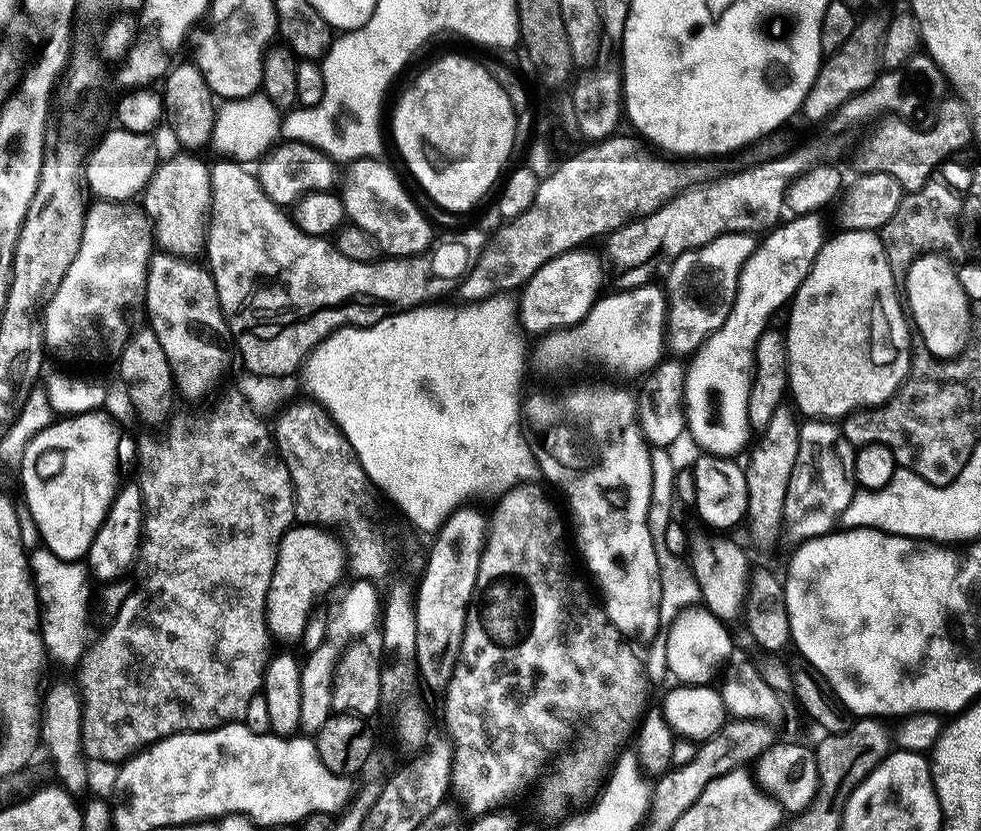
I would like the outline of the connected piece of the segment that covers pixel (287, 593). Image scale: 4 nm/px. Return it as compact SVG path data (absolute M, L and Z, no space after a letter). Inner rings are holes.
M297 523L288 529L278 546L270 590L266 594L264 621L273 641L299 641L306 630L308 615L317 607L319 596L324 596L346 576L346 557L343 545L331 531L315 524Z

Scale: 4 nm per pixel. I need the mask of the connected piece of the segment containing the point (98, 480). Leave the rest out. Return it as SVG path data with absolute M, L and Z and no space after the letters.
M104 410L57 419L26 445L18 475L24 483L24 500L28 503L28 512L44 539L41 540L43 545L63 560L83 561L90 550L90 542L94 542L94 534L98 534L122 484L120 428Z

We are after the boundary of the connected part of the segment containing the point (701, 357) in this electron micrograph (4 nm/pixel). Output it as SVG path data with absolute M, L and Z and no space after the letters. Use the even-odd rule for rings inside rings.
M819 213L792 216L771 229L757 243L755 250L750 254L750 258L740 269L740 281L736 287L736 297L726 322L722 322L720 329L696 349L690 360L692 365L690 363L687 365L684 373L686 432L689 437L692 435L696 439L697 446L705 453L736 458L739 457L738 454L744 447L746 447L745 449L749 447L748 403L752 389L752 373L756 366L756 343L761 334L764 333L765 328L769 327L771 320L768 319L780 307L783 309L791 301L798 290L798 286L811 270L814 258L826 239L824 224L820 219L822 218Z

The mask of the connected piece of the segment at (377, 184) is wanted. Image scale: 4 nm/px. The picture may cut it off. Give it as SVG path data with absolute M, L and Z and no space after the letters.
M361 158L353 160L342 172L342 199L344 201L344 214L351 223L360 227L380 247L381 253L389 257L419 256L427 253L432 244L432 224L424 217L424 212L412 201L410 193L404 189L402 181L396 177L396 172L388 164L383 164L380 158Z

